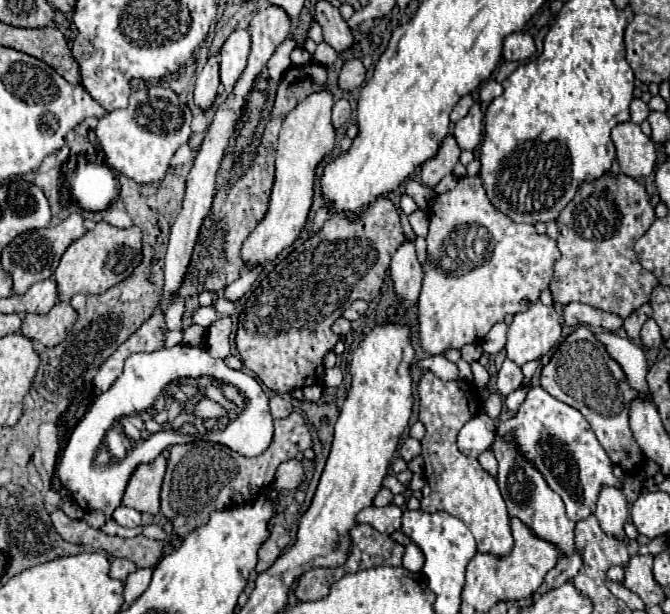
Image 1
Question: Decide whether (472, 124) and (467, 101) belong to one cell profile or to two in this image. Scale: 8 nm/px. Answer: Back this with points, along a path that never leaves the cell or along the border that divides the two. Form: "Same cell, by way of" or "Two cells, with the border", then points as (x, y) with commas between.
Two cells, with the border (452, 126), (456, 124), (458, 120), (465, 118), (468, 115), (468, 112), (470, 112), (470, 110), (474, 107), (474, 104), (477, 101)

